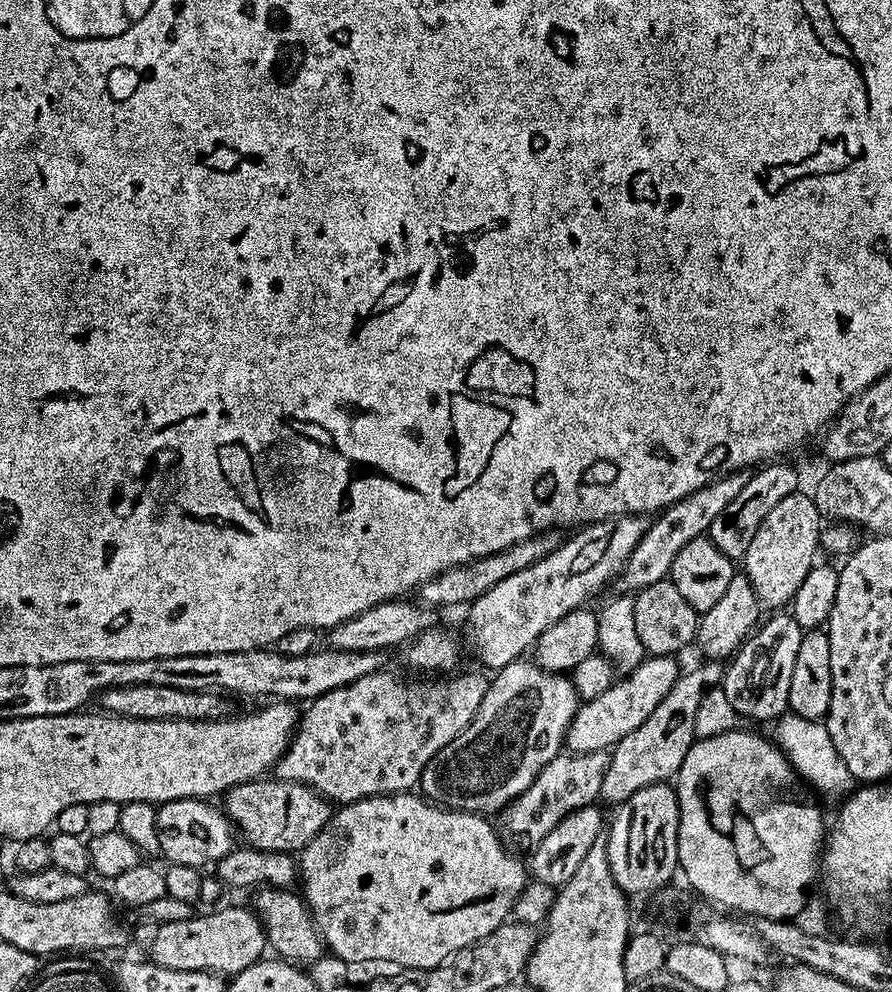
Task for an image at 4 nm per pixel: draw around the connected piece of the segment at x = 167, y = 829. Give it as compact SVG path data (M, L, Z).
M182 798L168 800L156 809L158 818L158 846L160 856L169 865L194 867L199 870L214 866L226 854L230 854L237 847L238 836L234 825L224 813L223 807L214 805L204 798Z

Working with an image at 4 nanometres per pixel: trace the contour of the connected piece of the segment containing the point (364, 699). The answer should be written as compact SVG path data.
M388 671L366 674L350 686L330 690L311 701L299 717L288 749L276 763L275 775L310 786L340 806L368 796L415 789L430 758L454 742L478 714L489 677L480 671L411 680Z

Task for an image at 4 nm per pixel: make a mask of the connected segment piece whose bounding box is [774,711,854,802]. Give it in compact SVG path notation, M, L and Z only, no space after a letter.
M786 711L776 717L774 727L776 727L776 736L774 735L776 747L792 764L792 770L797 777L806 784L808 780L807 787L817 797L825 796L828 800L842 802L846 797L852 795L854 781L850 769L846 767L846 762L842 762L842 754L838 754L838 750L834 750L834 742L830 742L827 723L807 720L802 718L802 714Z

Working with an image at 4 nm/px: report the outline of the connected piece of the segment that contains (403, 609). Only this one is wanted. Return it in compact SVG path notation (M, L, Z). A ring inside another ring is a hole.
M397 598L387 600L378 606L370 606L370 610L362 610L362 614L354 614L354 618L346 618L346 622L338 622L338 626L327 629L327 647L334 650L350 650L351 652L384 652L388 648L407 645L410 641L437 627L437 609L431 604L422 604L419 599Z

